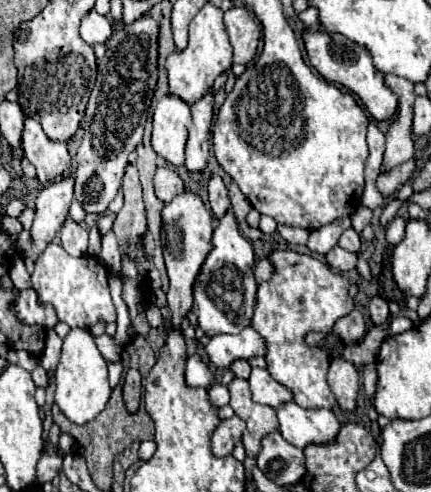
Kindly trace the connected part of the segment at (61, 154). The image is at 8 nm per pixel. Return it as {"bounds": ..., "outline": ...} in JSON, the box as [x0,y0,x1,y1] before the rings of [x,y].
{"bounds":[21,118,71,184],"outline":[[[25,118],[21,148],[23,156],[37,168],[37,178],[41,184],[59,178],[71,164],[67,144],[47,140],[41,124],[33,118]]]}

